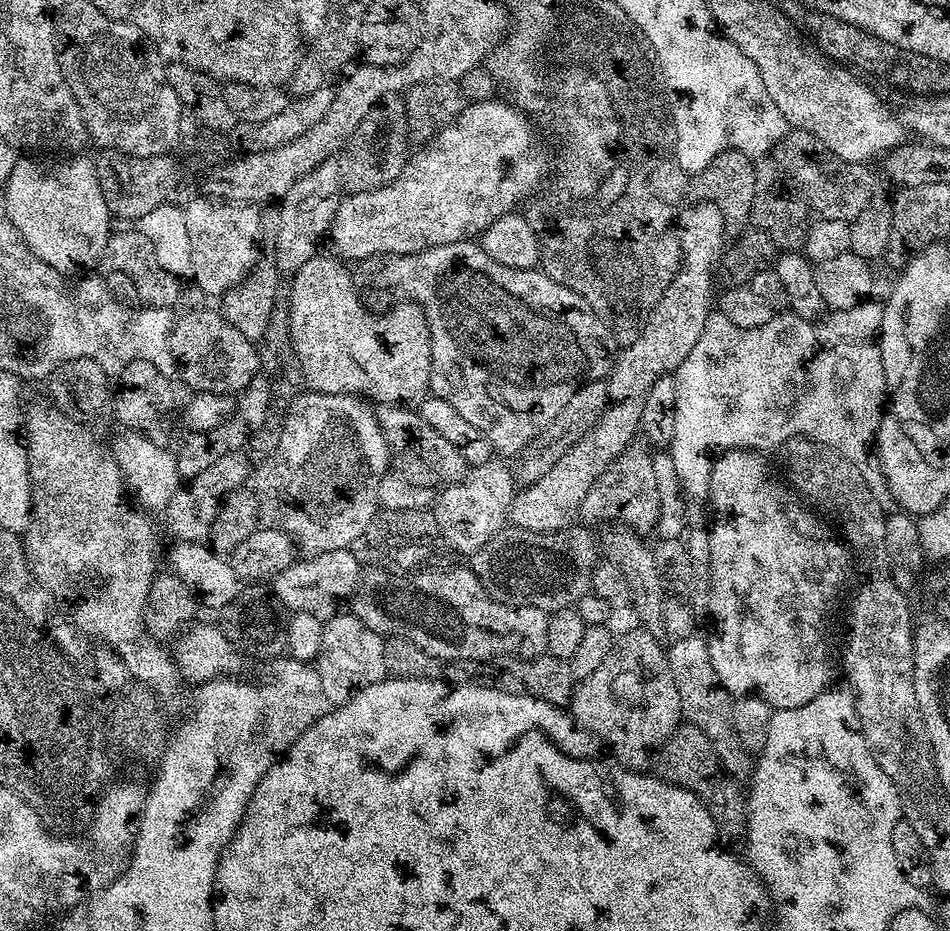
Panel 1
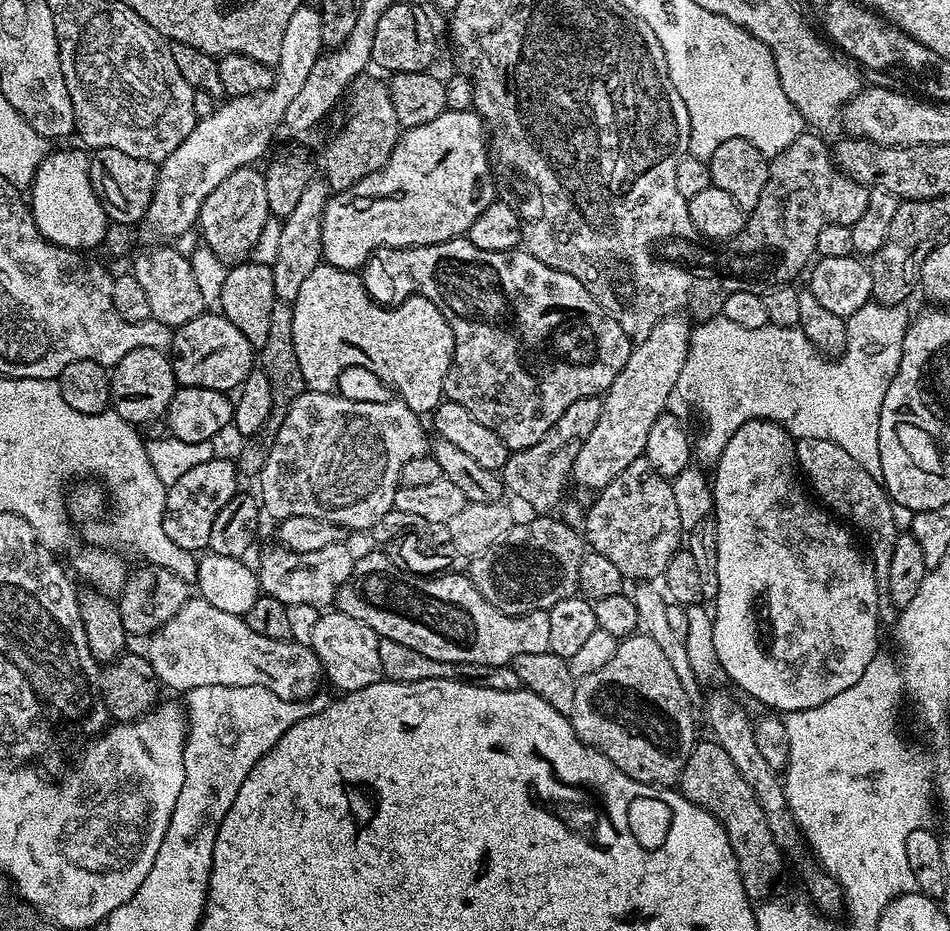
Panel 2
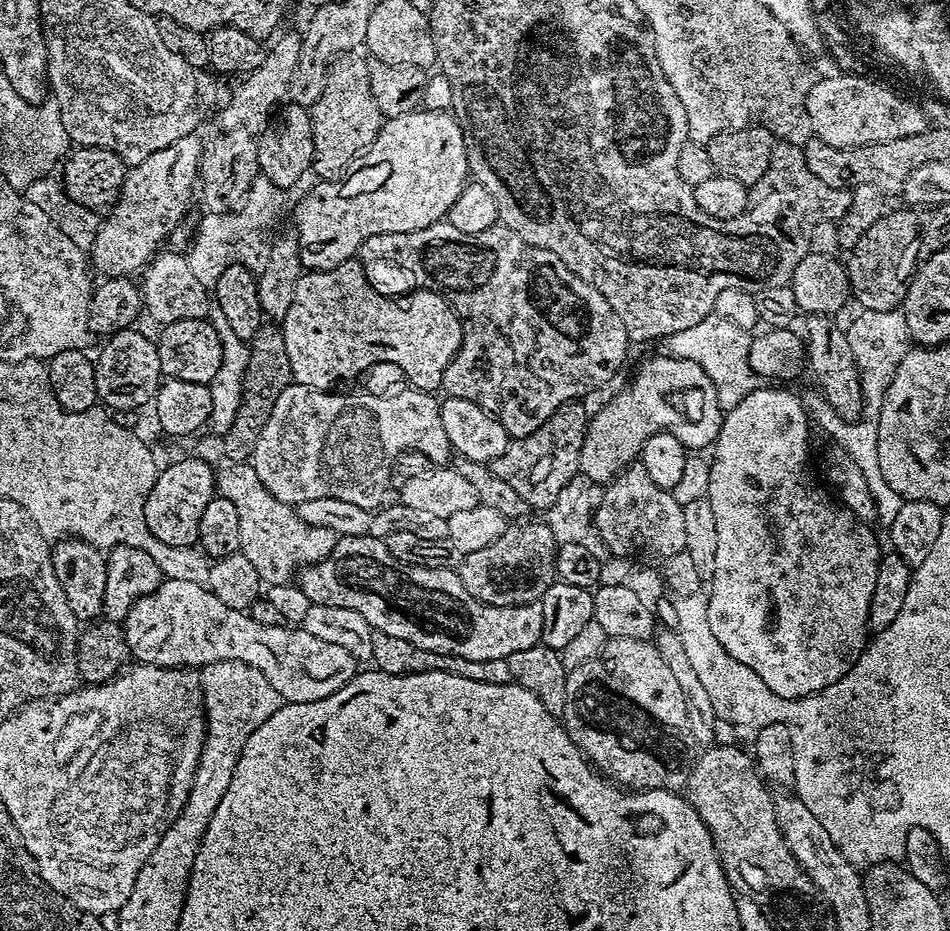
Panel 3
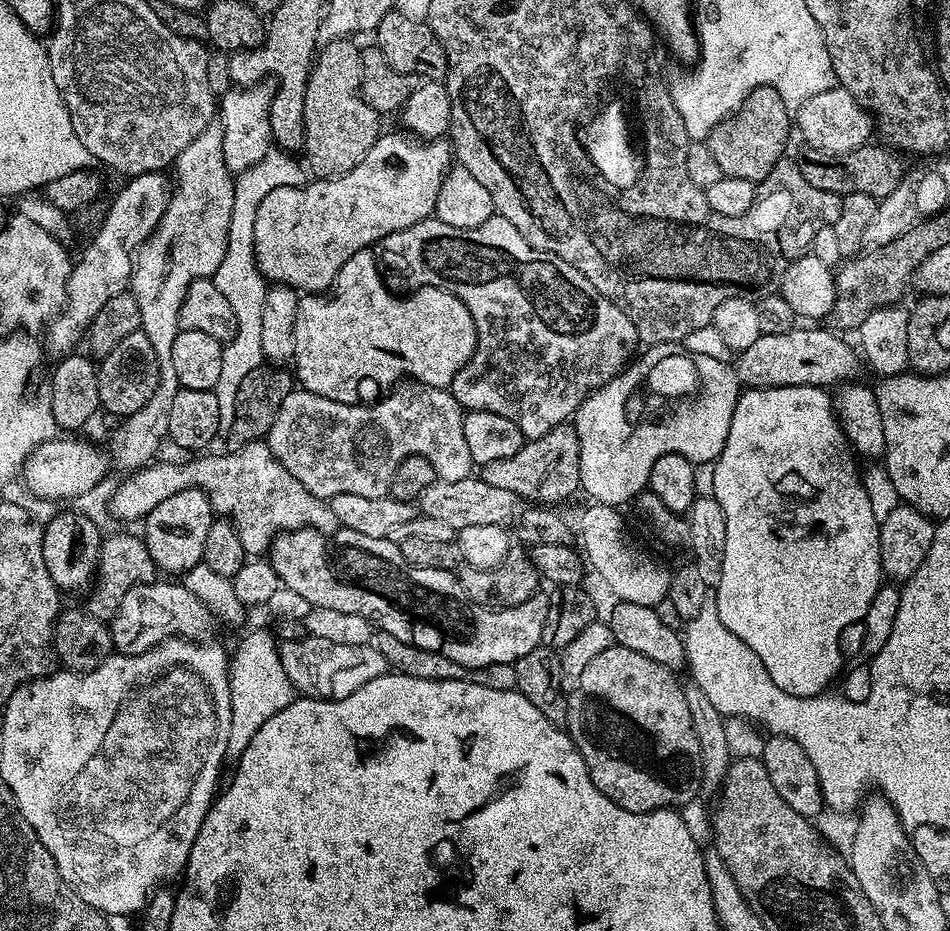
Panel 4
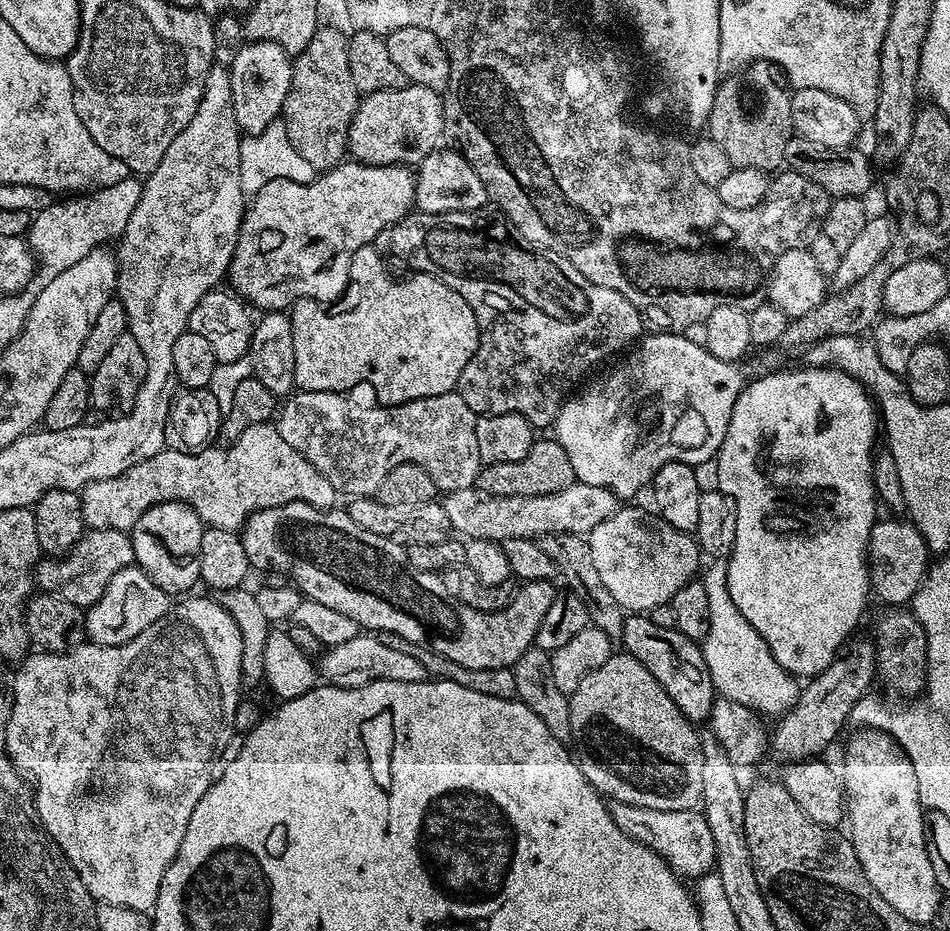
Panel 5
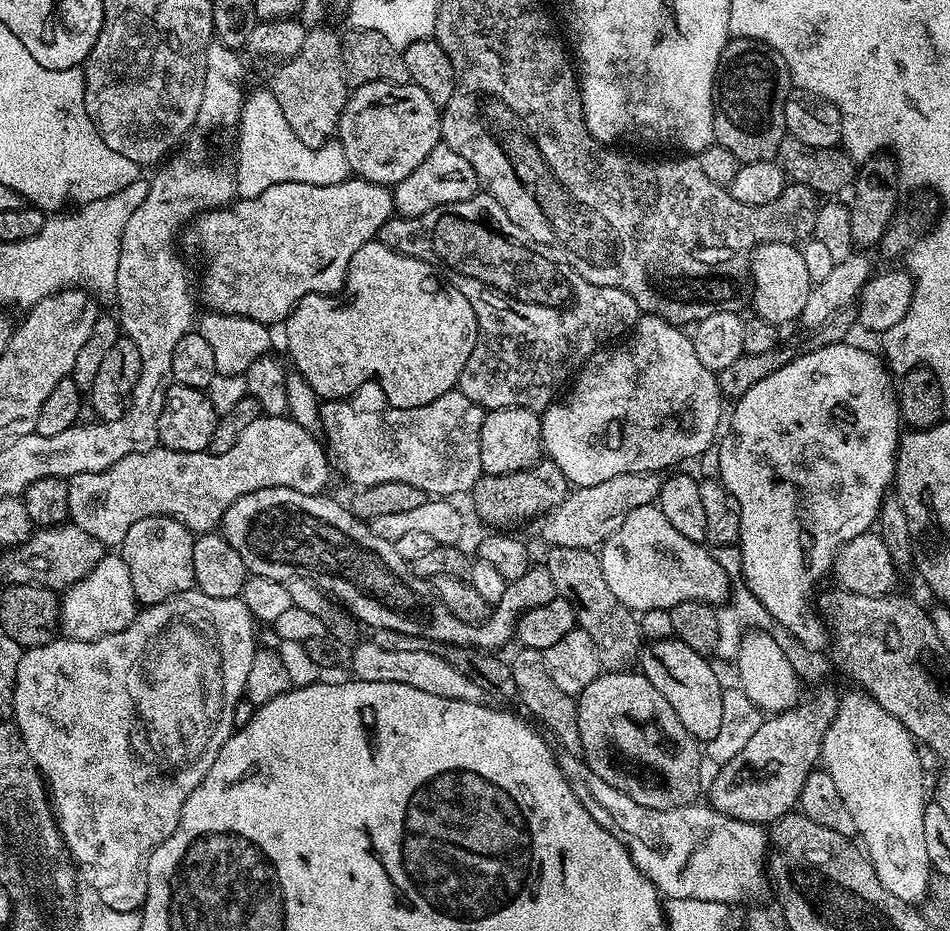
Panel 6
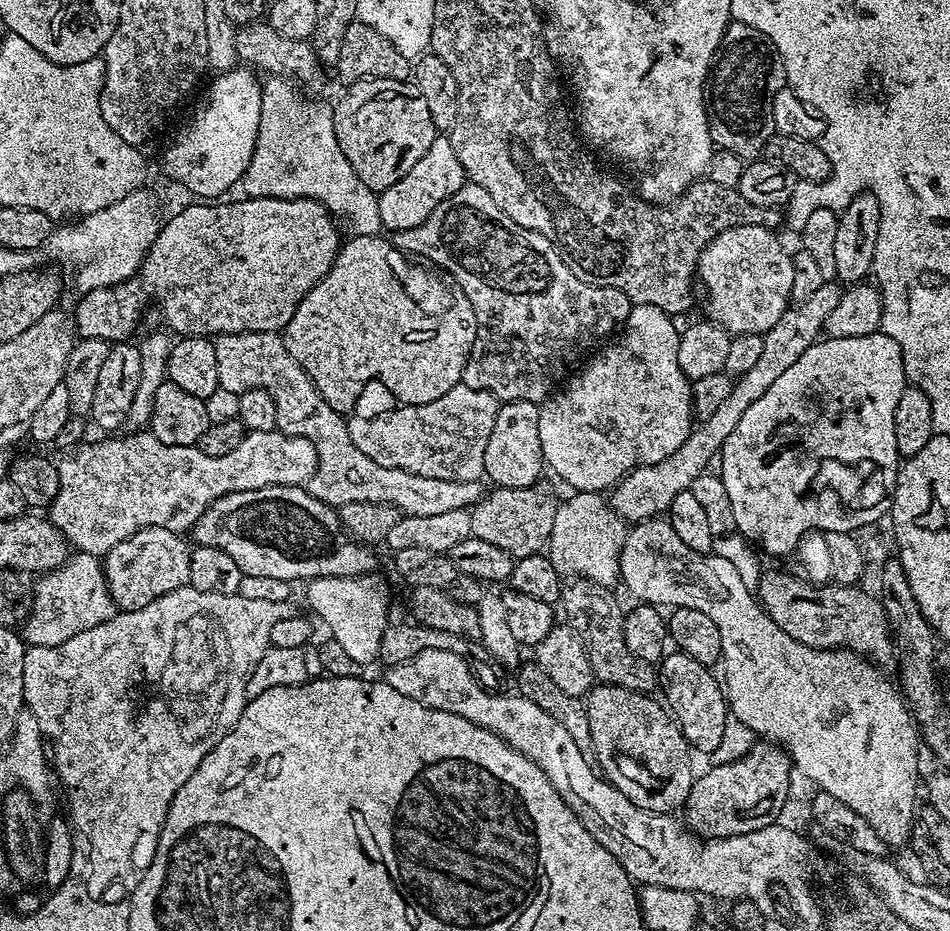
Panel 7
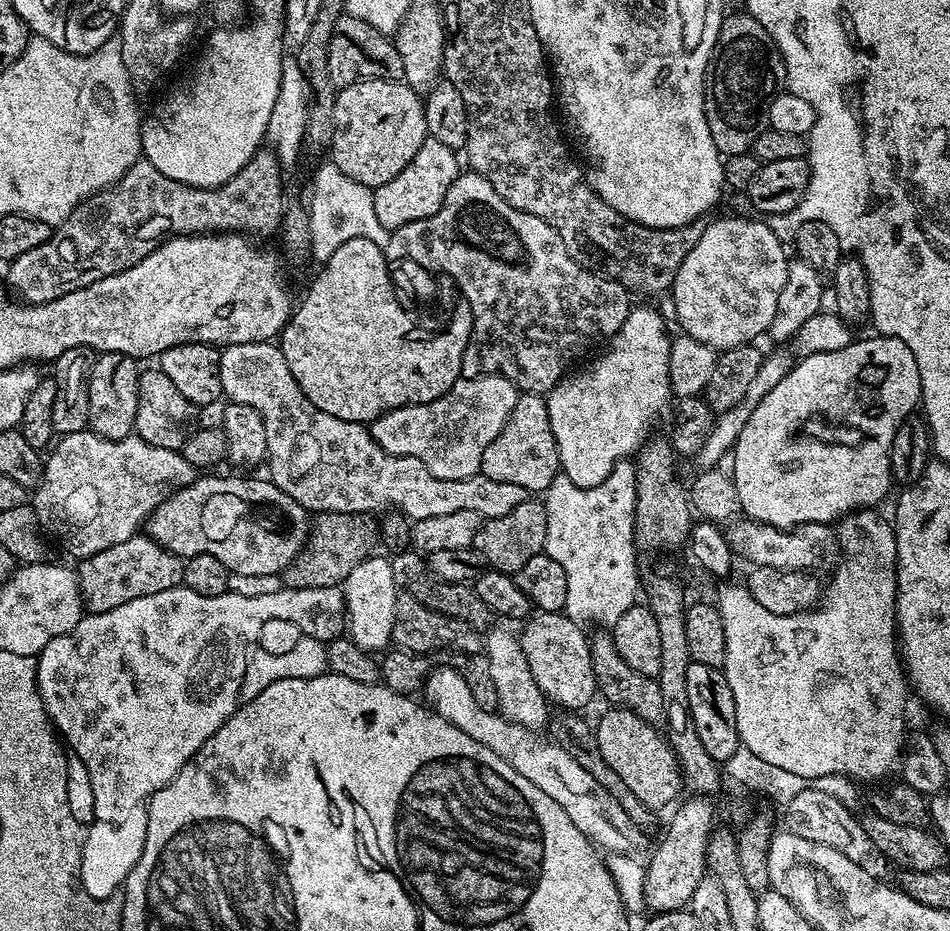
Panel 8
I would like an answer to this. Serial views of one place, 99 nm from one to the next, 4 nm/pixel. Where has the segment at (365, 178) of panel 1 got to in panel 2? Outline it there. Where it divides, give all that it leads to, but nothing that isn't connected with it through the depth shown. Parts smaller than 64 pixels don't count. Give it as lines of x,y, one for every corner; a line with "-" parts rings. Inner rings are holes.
368,74
353,80
346,100
352,105
340,133
324,148
323,179
333,193
344,192
362,178
378,172
390,158
396,140
400,137
401,126
398,114
394,114
394,102
390,102
387,83
382,79
371,80

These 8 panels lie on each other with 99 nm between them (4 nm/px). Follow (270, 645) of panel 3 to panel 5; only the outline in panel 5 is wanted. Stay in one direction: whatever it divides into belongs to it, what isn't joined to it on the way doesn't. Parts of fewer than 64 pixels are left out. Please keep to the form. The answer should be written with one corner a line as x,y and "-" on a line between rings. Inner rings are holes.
138,567
123,568
110,578
106,590
89,606
82,616
82,623
87,639
94,644
102,646
118,646
130,642
146,626
154,626
158,618
162,618
170,607
169,593
162,591
150,578
-
361,634
350,638
350,642
331,645
319,657
318,672
324,676
329,685
337,688
357,688
366,686
372,680
386,682
422,682
429,679
430,673
414,654
406,654
403,650
394,650
382,642
378,642
375,634

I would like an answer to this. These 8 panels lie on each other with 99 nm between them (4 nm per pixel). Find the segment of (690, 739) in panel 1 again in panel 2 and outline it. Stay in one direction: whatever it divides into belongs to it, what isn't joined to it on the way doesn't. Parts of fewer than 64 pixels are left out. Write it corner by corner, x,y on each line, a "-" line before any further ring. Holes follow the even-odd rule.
703,740
692,745
691,752
684,760
678,791
699,808
705,808
724,827
740,867
744,887
749,890
768,888
780,876
781,845
772,836
768,819
754,790
740,777
734,762
730,762
730,754
726,754
726,750
722,750
715,740

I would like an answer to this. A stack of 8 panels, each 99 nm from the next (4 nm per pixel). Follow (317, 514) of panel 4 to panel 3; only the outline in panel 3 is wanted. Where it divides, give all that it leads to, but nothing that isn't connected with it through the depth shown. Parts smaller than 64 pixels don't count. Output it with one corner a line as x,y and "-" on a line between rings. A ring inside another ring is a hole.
232,462
229,468
219,469
216,477
216,487
219,495
225,500
234,502
238,506
238,516
240,518
240,552
258,570
261,581
265,585
291,584
294,577
302,568
310,564
316,564
319,560
327,560
336,549
338,539
336,533
325,528
311,527
307,520
300,515
293,505
283,504
272,489
260,477
259,471
244,462

